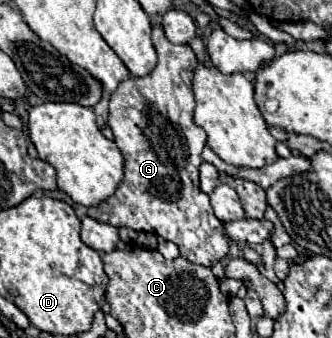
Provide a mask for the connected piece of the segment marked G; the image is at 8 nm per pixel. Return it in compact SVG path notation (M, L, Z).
M159 23L153 25L153 47L157 51L157 67L145 77L129 77L121 81L117 91L109 101L109 127L115 135L115 143L123 155L125 175L115 193L101 201L97 207L89 207L89 217L97 221L109 221L115 227L127 225L137 231L155 233L167 241L173 241L181 257L191 263L211 267L215 261L223 259L229 253L229 239L221 233L221 221L213 215L209 197L199 189L199 165L201 151L205 147L205 131L193 123L193 93L191 79L193 69L197 67L197 57L189 45L173 45Z

